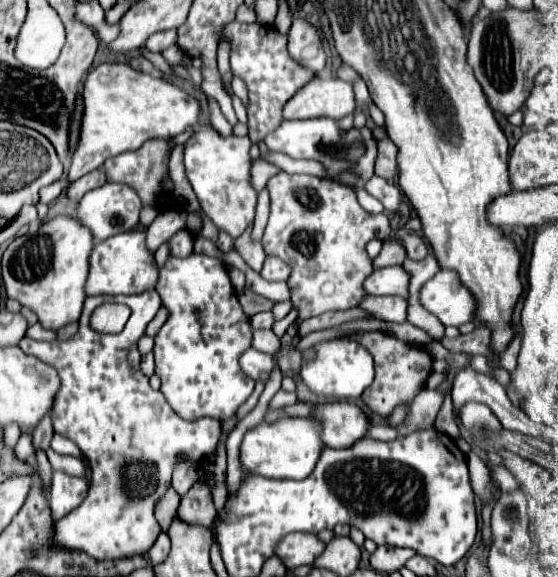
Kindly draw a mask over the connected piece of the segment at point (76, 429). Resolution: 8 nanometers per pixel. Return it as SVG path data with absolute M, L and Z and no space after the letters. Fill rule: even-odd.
M148 290L134 296L88 296L80 316L80 328L70 340L56 338L52 342L34 342L30 338L22 338L18 344L24 354L36 356L38 360L56 368L60 376L60 390L52 406L54 432L74 440L78 448L88 456L92 466L92 482L84 502L78 508L74 508L74 512L56 522L54 540L64 548L80 548L96 560L116 560L150 550L156 542L156 536L160 534L160 524L154 516L154 506L158 504L158 500L164 498L166 490L170 488L172 472L178 466L182 452L190 462L200 462L202 458L212 456L216 452L216 444L220 440L220 420L180 418L174 410L170 410L170 404L166 402L162 392L152 390L148 376L144 376L140 370L138 340L144 336L148 322L156 316L160 306L162 300L156 290ZM104 302L122 302L130 306L130 320L120 334L98 334L90 328L88 320L92 310Z

